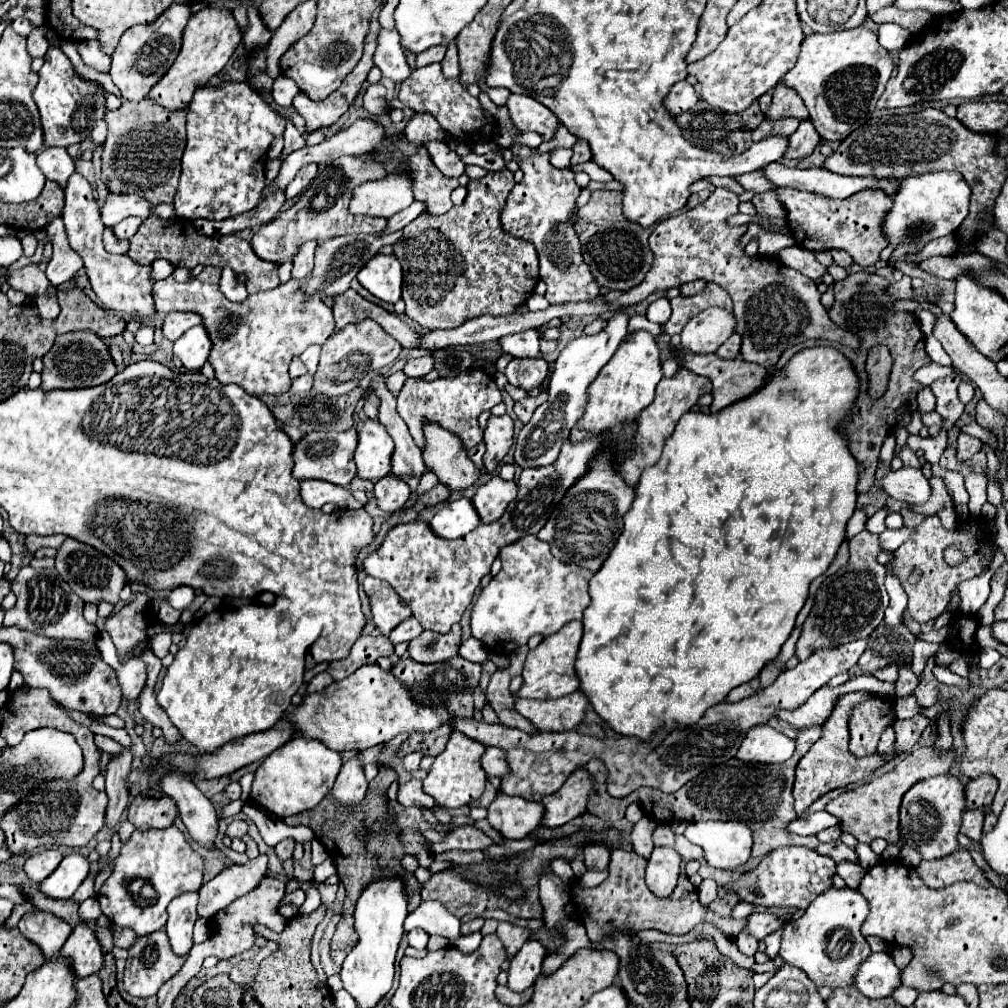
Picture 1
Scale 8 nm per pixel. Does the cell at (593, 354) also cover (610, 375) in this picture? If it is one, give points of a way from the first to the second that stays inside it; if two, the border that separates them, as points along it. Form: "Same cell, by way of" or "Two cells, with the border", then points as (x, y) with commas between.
Two cells, with the border (569, 438), (572, 427), (585, 415), (590, 385), (598, 378), (602, 367), (615, 355), (616, 349), (618, 349), (620, 343), (622, 343), (629, 332)

